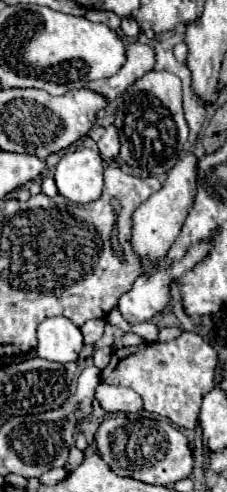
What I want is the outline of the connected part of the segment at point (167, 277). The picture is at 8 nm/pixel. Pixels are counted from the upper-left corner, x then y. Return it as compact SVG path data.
M200 241L190 247L184 261L168 267L164 261L158 265L158 271L152 277L138 277L128 293L124 293L118 301L118 309L122 311L128 323L148 321L154 313L162 311L168 303L168 287L180 277L184 271L194 267L208 253L208 243Z

